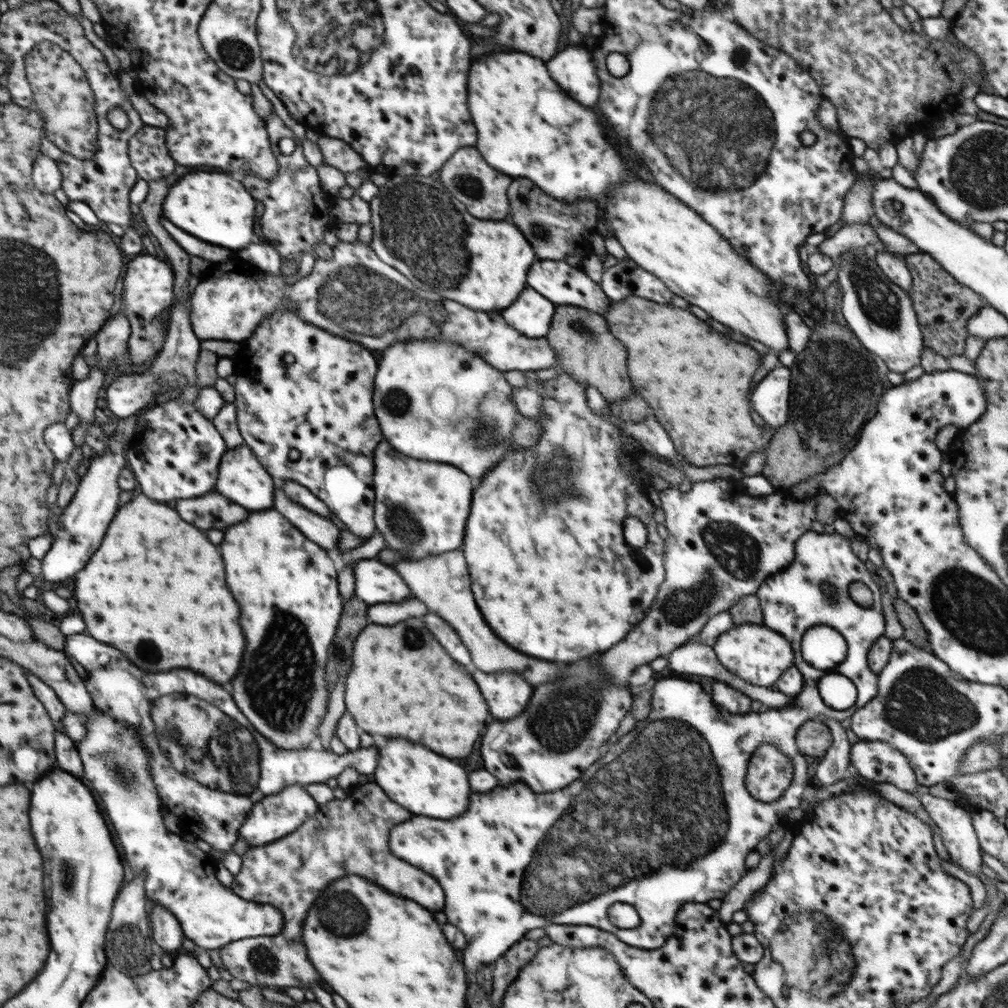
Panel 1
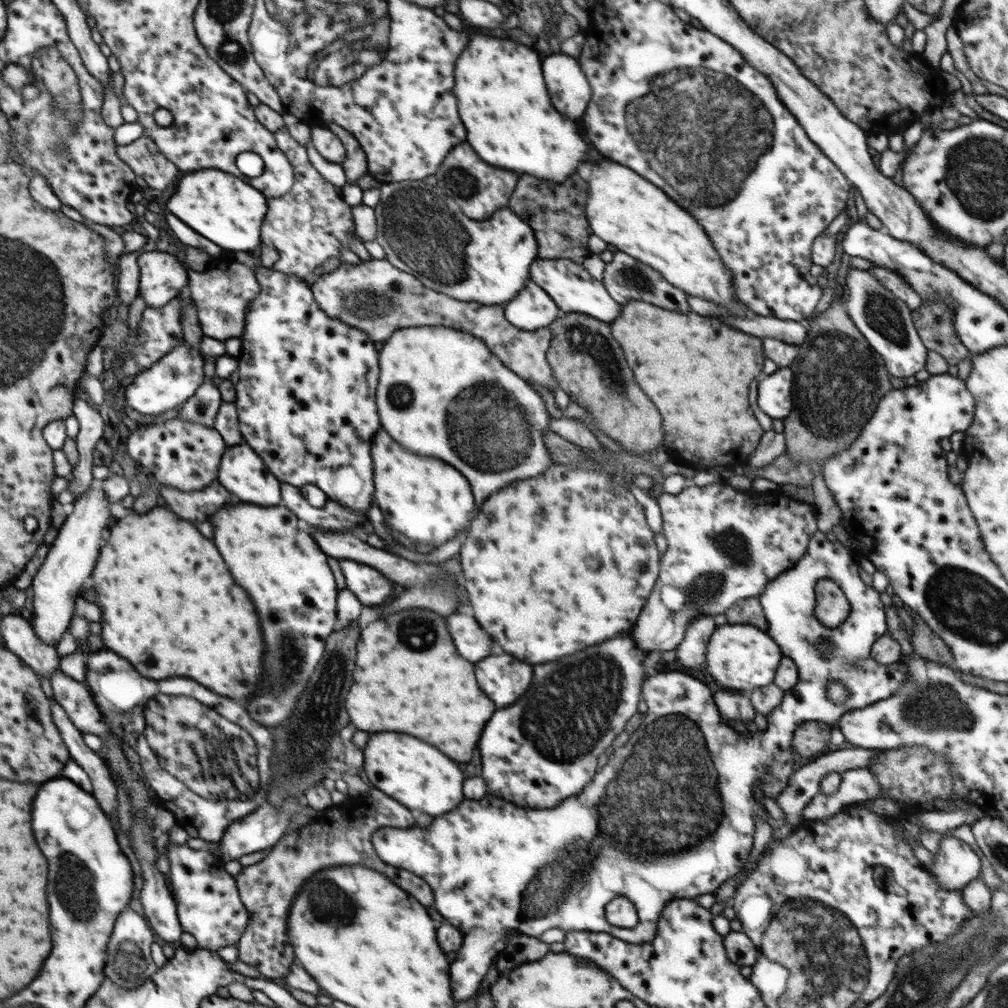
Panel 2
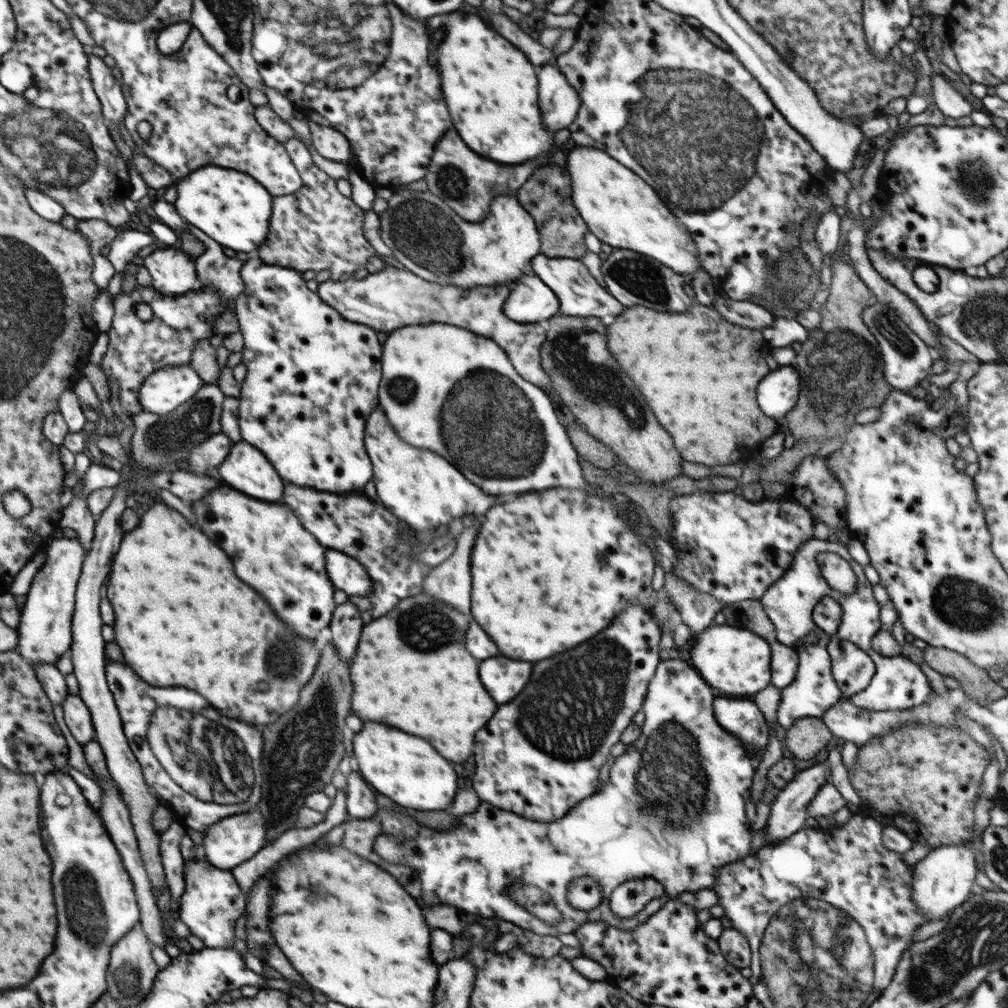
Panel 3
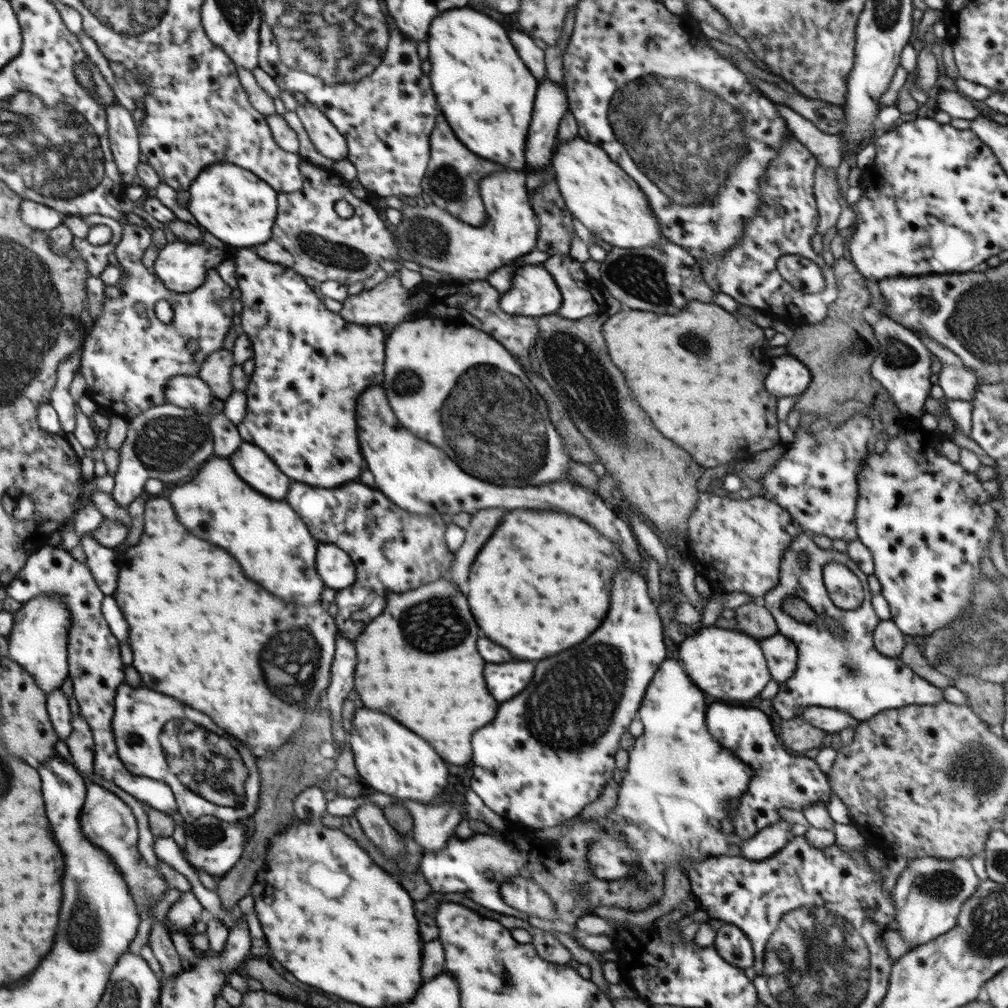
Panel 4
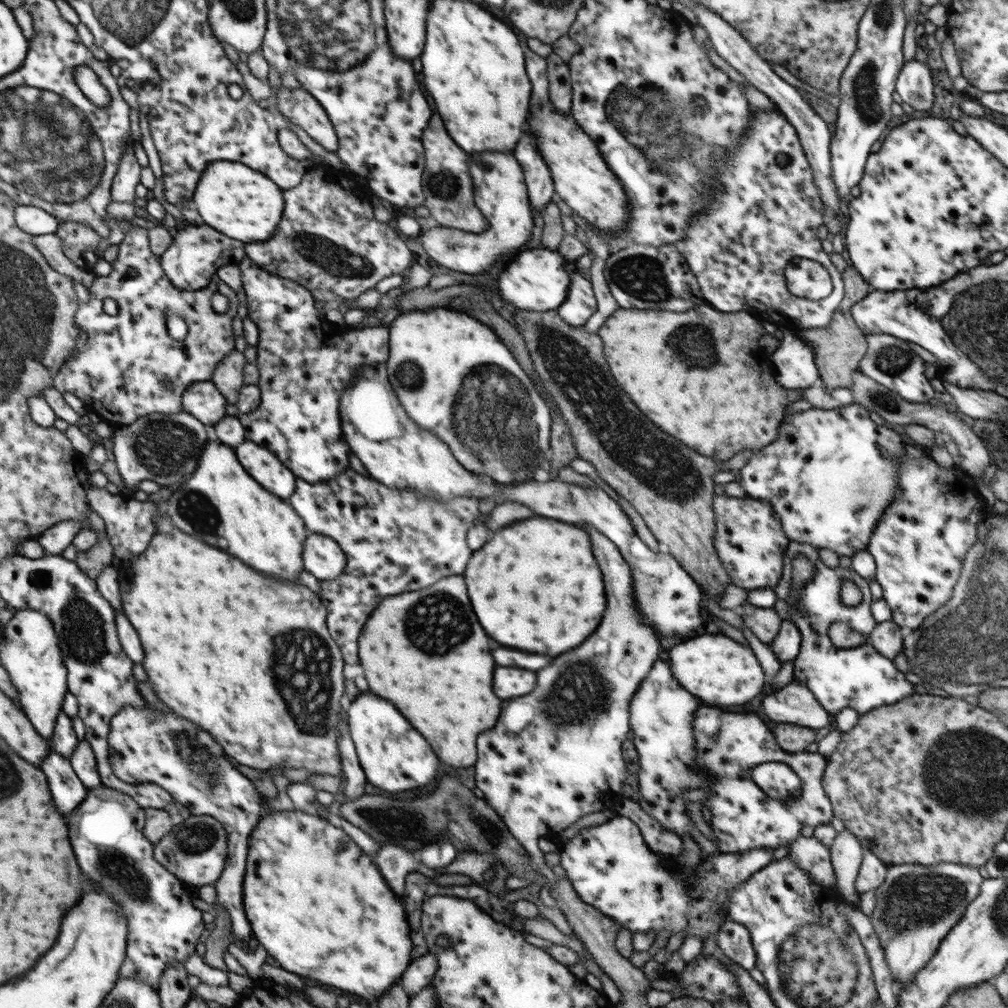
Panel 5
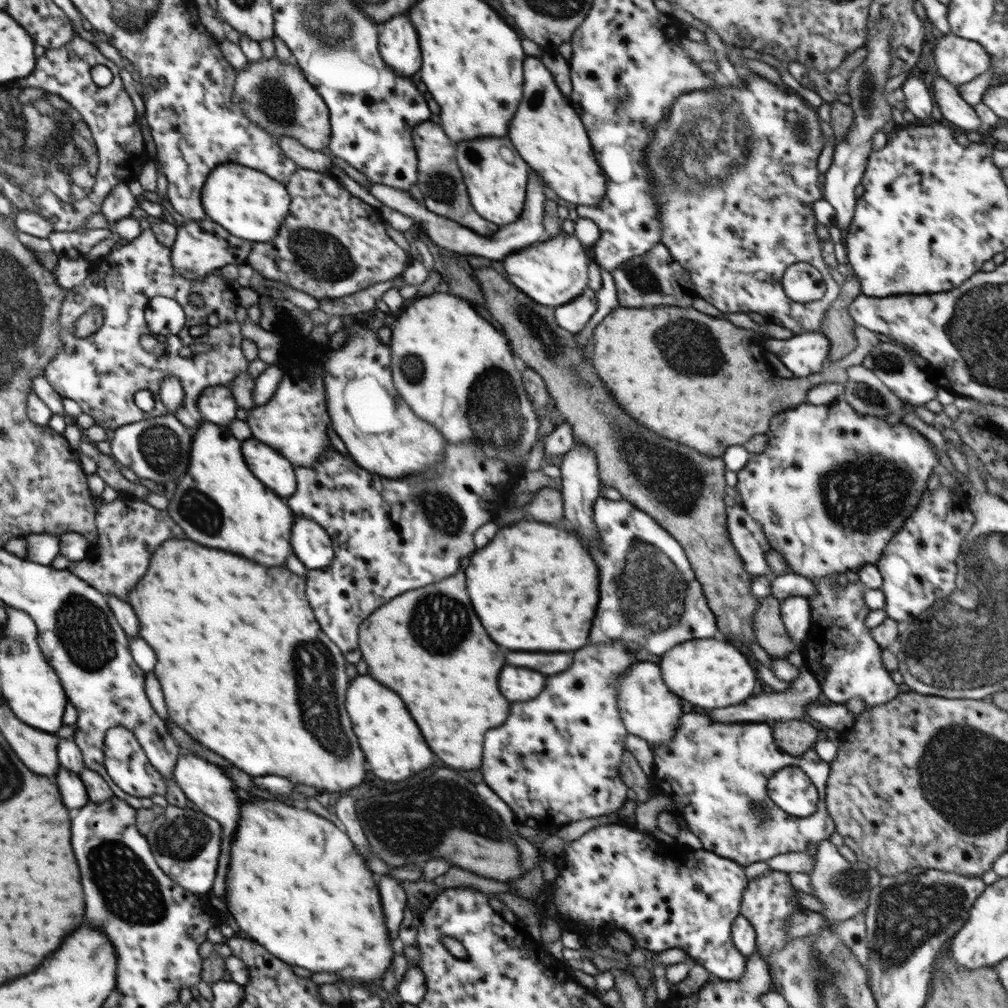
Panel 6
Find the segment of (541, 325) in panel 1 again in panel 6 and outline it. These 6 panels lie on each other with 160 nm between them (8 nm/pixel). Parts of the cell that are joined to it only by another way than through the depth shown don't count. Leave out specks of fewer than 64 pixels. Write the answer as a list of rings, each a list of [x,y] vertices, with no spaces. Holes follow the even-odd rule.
[[[561,230],[552,238],[531,244],[529,247],[511,253],[503,260],[506,277],[515,287],[547,307],[559,307],[568,304],[580,296],[588,287],[588,266],[594,261],[587,248],[574,234]]]

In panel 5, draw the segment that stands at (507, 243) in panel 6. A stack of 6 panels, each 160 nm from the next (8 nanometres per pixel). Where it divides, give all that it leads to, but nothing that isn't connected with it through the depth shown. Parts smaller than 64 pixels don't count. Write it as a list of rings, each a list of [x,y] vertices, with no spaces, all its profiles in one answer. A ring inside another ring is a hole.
[[[524,136],[513,154],[525,176],[532,214],[542,213],[555,191],[549,166],[546,166],[538,150],[536,140],[532,136]]]

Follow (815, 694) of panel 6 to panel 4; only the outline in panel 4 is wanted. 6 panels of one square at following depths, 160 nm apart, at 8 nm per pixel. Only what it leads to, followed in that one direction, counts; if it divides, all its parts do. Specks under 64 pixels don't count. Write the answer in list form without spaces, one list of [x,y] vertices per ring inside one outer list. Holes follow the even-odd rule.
[[[819,706],[802,707],[797,716],[803,718],[808,724],[831,734],[839,733],[843,728],[848,727],[855,730],[861,722],[847,712]]]

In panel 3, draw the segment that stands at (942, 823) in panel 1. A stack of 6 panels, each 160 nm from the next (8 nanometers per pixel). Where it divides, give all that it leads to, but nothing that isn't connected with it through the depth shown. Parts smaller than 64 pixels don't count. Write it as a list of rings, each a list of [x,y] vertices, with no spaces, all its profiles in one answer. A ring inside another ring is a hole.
[[[951,844],[932,849],[913,867],[912,901],[924,913],[926,921],[942,920],[950,911],[960,907],[976,884],[978,864],[974,852],[966,845]]]

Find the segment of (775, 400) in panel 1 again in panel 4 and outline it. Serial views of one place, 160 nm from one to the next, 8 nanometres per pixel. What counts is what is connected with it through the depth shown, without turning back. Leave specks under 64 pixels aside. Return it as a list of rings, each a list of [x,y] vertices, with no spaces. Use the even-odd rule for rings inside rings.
[[[786,354],[774,357],[774,366],[766,378],[766,390],[778,401],[783,396],[800,396],[811,383],[810,369],[796,357]]]

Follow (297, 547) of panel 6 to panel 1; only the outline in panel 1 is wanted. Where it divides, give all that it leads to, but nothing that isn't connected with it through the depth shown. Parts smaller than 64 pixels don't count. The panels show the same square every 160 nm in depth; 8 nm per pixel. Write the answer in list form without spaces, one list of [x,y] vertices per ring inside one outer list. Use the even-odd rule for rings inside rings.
[[[378,558],[361,559],[353,564],[355,578],[355,595],[368,605],[378,603],[400,602],[412,597],[410,587],[391,565],[382,563]]]

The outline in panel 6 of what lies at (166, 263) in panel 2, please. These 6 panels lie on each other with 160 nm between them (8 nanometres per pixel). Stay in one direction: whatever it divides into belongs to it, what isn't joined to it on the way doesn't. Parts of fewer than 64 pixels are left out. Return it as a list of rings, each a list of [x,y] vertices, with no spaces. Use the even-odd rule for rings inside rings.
[[[210,218],[202,220],[202,222],[189,220],[177,227],[175,243],[171,246],[171,263],[187,279],[202,282],[208,278],[210,273],[214,273],[223,266],[246,263],[250,248],[252,248],[252,242],[230,236],[230,232],[226,232],[224,228],[214,224]]]

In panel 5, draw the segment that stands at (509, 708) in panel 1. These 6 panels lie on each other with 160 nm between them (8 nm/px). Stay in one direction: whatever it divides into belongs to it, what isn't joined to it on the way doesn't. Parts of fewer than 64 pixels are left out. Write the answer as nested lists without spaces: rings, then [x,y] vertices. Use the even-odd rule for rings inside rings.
[[[498,666],[494,670],[494,692],[498,698],[516,698],[532,692],[536,674],[522,668]]]

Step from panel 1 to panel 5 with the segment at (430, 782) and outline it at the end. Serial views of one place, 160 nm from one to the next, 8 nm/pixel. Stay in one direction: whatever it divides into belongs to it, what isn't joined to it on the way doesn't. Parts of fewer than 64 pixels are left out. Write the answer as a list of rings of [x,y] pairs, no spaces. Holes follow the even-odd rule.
[[[364,692],[352,699],[352,706],[348,710],[348,728],[366,778],[374,786],[388,792],[404,792],[426,786],[434,780],[440,760],[428,742],[388,700],[372,696],[372,692]]]

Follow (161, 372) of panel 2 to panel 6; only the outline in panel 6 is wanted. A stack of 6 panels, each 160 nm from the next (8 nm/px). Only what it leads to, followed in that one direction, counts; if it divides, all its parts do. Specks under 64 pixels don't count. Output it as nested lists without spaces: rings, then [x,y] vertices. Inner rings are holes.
[[[210,386],[202,391],[200,396],[200,412],[204,422],[229,426],[237,420],[236,411],[239,409],[229,386]]]

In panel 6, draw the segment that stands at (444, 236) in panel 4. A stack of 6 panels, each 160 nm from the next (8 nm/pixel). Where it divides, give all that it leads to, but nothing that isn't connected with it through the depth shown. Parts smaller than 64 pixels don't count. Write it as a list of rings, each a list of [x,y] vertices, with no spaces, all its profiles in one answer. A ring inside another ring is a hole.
[[[506,137],[461,140],[455,145],[455,157],[475,211],[486,220],[505,227],[518,220],[526,201],[530,168]]]

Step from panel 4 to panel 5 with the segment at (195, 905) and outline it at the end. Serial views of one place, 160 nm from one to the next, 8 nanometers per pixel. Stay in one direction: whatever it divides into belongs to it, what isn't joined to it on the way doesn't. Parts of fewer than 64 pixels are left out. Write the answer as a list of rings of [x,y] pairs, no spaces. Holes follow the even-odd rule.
[[[106,786],[89,789],[84,802],[70,816],[70,834],[74,836],[74,850],[78,852],[78,860],[82,860],[86,880],[104,888],[124,911],[128,923],[126,955],[136,967],[135,977],[159,988],[164,971],[175,962],[185,963],[190,955],[196,954],[196,945],[203,941],[207,931],[202,910],[192,904],[199,897],[198,890],[184,884],[156,859],[154,843],[145,836],[144,828],[145,809],[133,797]]]

